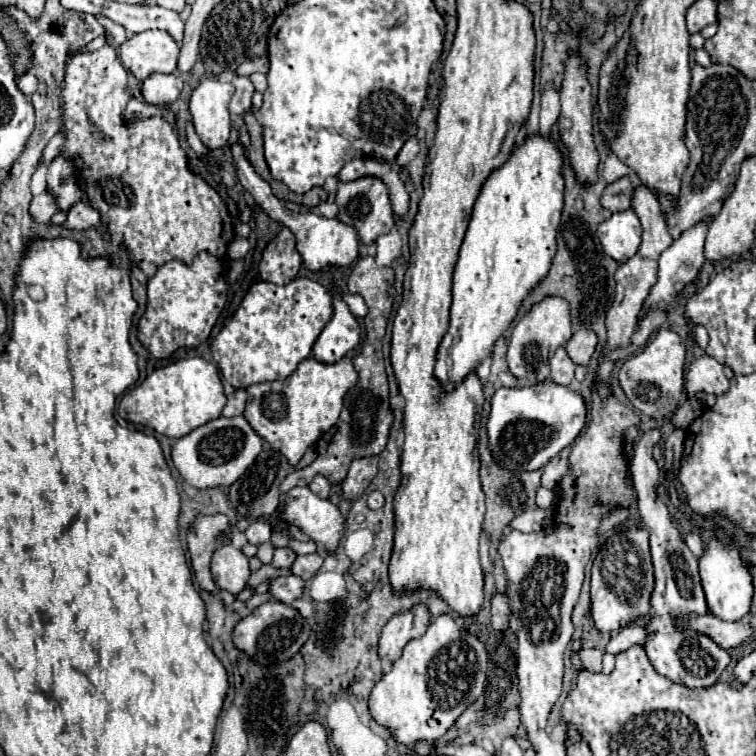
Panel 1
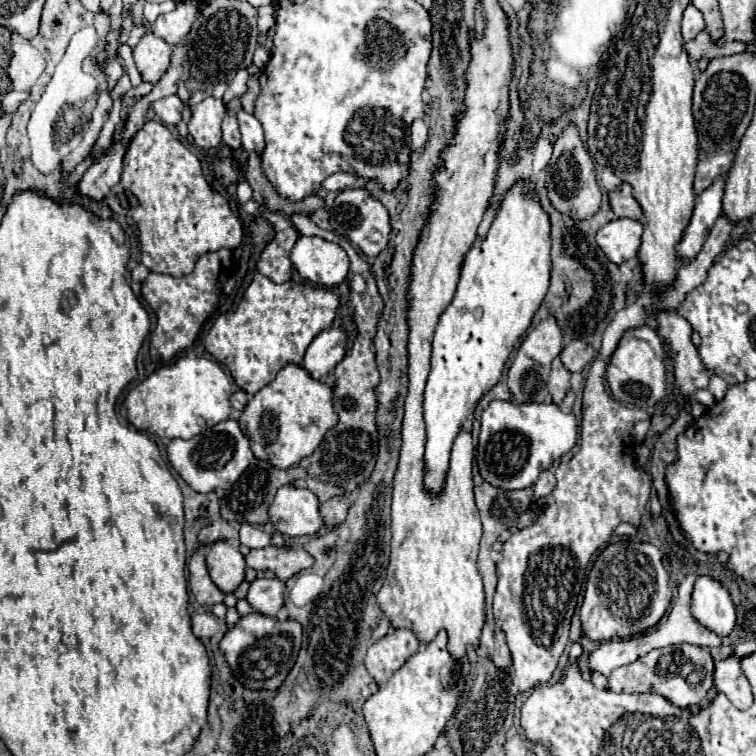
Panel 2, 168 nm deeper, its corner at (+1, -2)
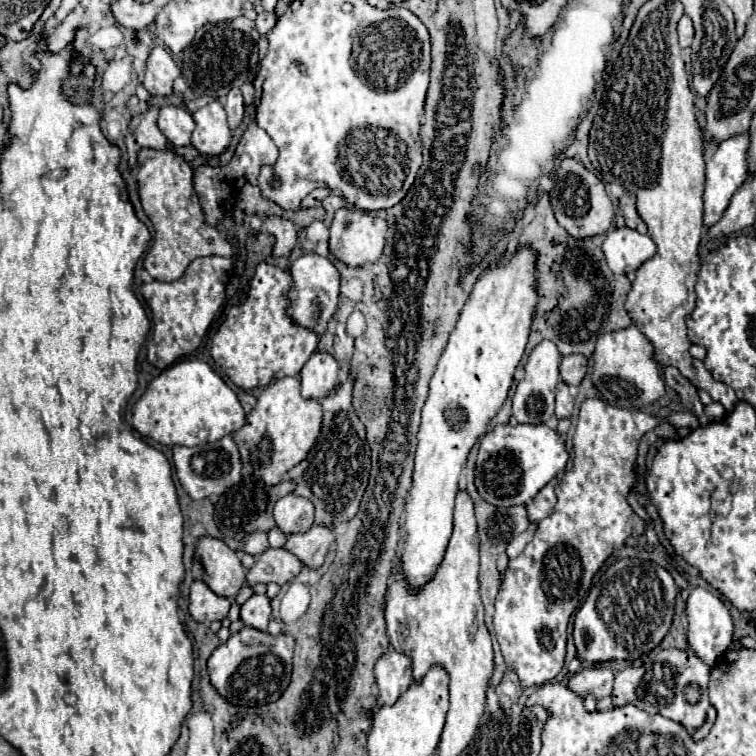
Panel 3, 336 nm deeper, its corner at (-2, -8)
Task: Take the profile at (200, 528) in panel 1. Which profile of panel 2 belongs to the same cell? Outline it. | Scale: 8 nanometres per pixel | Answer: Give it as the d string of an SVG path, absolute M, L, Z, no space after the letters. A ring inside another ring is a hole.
M198 547L196 553L192 555L190 559L190 565L188 565L188 583L190 583L190 591L192 595L196 597L196 601L210 609L214 603L222 603L224 601L224 593L212 583L210 575L208 575L208 569L206 569L206 549L204 547Z

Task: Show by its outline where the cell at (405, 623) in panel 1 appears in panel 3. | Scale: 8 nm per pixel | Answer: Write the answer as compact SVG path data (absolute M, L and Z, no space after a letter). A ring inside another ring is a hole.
M397 651L381 655L375 663L379 701L391 705L413 683L413 661Z

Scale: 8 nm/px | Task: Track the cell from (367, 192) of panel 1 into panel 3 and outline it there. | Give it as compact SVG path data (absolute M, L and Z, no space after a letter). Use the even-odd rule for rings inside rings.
M341 207L331 223L331 239L329 239L329 249L331 253L345 261L351 267L359 267L365 263L375 263L381 253L383 253L383 245L385 245L385 235L387 235L387 221L381 217L373 217L367 211L361 209L349 209L349 207Z

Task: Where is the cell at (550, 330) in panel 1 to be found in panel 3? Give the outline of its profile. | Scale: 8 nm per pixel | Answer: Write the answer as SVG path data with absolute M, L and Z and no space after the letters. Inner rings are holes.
M549 339L541 341L529 355L525 363L525 377L519 381L513 395L513 417L519 423L547 423L555 409L555 385L559 381L559 363L561 353L557 345Z

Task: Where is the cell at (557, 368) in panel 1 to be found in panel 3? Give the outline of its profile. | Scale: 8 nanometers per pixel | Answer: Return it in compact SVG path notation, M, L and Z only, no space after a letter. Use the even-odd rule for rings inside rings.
M559 381L559 383L557 383L555 397L557 397L555 415L557 415L559 419L569 417L569 415L571 415L571 409L573 409L573 397L569 395L569 387L567 387L567 383L563 383L563 381Z

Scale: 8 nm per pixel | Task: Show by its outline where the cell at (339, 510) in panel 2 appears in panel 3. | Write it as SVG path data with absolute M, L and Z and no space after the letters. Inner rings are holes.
M313 525L311 531L303 535L289 535L285 549L297 555L305 565L317 569L323 565L329 545L335 541L335 529L325 525Z

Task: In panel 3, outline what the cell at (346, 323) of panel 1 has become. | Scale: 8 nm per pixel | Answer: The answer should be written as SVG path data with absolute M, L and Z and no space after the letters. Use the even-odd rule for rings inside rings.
M313 353L309 361L303 365L299 377L301 377L301 395L305 399L321 399L333 387L337 385L337 375L339 375L339 365L337 359L331 353Z

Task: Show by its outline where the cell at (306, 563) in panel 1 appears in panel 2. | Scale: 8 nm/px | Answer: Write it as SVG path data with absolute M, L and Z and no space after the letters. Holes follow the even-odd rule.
M268 545L264 549L252 549L246 557L246 567L256 571L270 569L280 581L288 581L298 571L312 567L312 563L314 559L302 547L286 547L286 545L282 547Z

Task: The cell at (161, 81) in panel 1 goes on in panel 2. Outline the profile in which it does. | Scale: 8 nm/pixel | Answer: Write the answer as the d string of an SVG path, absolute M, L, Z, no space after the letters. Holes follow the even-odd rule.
M170 95L170 97L164 97L164 99L158 99L152 109L156 113L156 117L164 123L164 125L178 125L180 119L182 119L182 101L178 95Z

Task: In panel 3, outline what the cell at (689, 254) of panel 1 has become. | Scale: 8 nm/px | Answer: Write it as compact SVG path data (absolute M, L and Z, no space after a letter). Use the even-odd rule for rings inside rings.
M747 133L737 135L737 137L723 141L715 149L715 153L707 159L707 185L705 185L705 193L703 193L703 203L705 203L703 223L705 223L705 227L715 225L723 217L723 211L727 209L733 193L745 183L745 179L747 179L747 159L745 159L747 147L749 147L749 135Z

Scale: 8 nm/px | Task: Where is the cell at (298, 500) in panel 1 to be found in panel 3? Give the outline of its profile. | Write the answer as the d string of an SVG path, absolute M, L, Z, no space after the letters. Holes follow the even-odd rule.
M293 493L281 497L275 503L275 521L277 527L285 533L285 535L293 535L293 533L305 533L311 529L313 525L313 515L315 515L315 507L309 499L297 497Z

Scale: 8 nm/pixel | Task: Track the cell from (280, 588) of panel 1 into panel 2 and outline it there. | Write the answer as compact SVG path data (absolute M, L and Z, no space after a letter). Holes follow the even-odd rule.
M256 579L246 595L250 607L256 613L274 617L284 605L284 583L280 579Z

